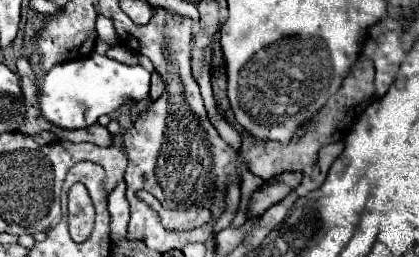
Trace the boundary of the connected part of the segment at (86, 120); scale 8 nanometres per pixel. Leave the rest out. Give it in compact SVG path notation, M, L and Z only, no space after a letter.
M93 52L93 56L87 56L85 60L53 66L45 74L43 84L39 86L37 102L39 102L41 116L47 122L63 130L79 130L95 124L99 116L111 114L127 100L139 102L147 98L149 80L151 80L151 74L143 66L127 66Z

